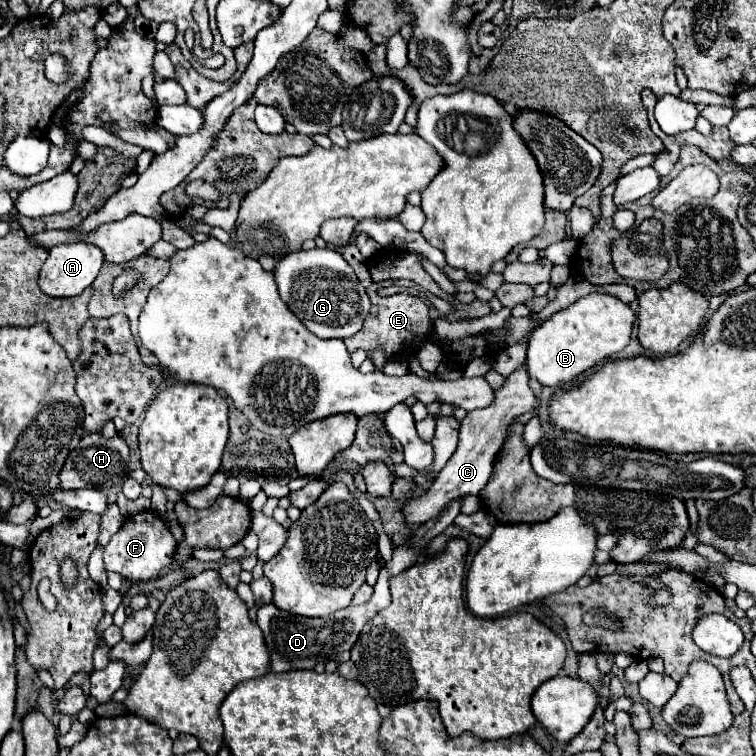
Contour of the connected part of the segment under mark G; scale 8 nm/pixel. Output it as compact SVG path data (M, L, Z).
M314 248L298 250L282 258L274 270L280 298L300 318L306 328L318 338L348 338L354 336L368 316L370 298L356 278L352 266L336 250Z

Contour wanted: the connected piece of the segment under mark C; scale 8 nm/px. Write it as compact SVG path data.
M520 366L514 374L510 374L506 378L504 386L500 390L496 390L494 404L468 412L466 418L460 422L460 440L458 440L456 452L446 462L446 466L440 470L440 474L432 482L430 490L426 494L422 494L420 498L412 498L404 506L404 510L402 510L404 522L408 526L424 524L430 518L436 518L450 500L454 500L458 496L468 496L468 494L480 494L480 490L488 484L488 478L492 476L494 458L506 440L508 424L526 412L534 412L536 408L538 408L538 398L532 394L532 390L528 386L526 368Z

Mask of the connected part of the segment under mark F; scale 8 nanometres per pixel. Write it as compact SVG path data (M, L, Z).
M146 510L124 520L122 528L112 536L112 540L104 548L104 566L120 574L122 578L130 580L132 584L150 582L172 566L176 548L178 548L178 542L168 530L168 526L164 524L164 520L156 512Z

